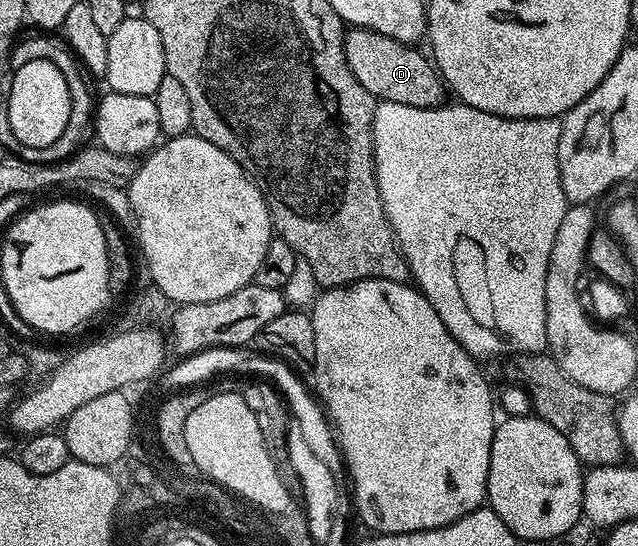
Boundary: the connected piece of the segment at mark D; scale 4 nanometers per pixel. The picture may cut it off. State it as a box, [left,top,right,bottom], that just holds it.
[344,27,446,109]

